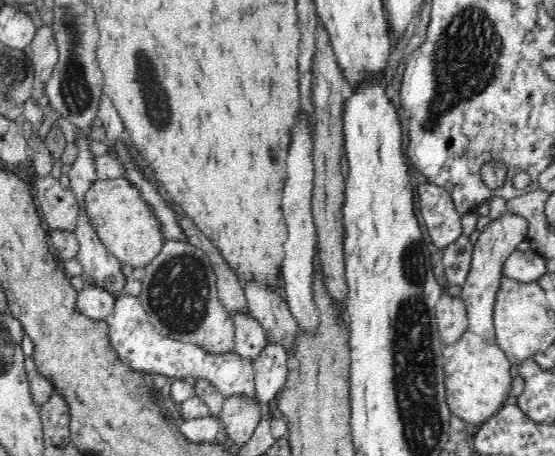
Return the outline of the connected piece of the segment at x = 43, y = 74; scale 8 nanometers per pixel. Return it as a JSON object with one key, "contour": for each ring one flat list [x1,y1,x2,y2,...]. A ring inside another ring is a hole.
{"contour":[[43,25,37,29,36,36,29,46,32,50,30,57,34,66,34,89,32,89,31,97,35,105,47,110,50,105,45,85,59,59,57,43,51,27]]}

